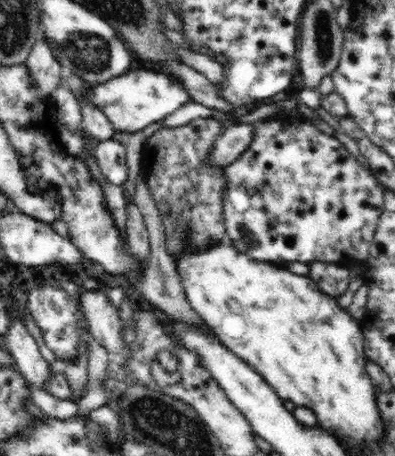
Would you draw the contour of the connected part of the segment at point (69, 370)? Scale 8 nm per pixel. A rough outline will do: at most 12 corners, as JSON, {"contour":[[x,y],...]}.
{"contour":[[78,348],[74,363],[56,359],[53,374],[66,377],[78,401],[87,391],[87,348]]}

